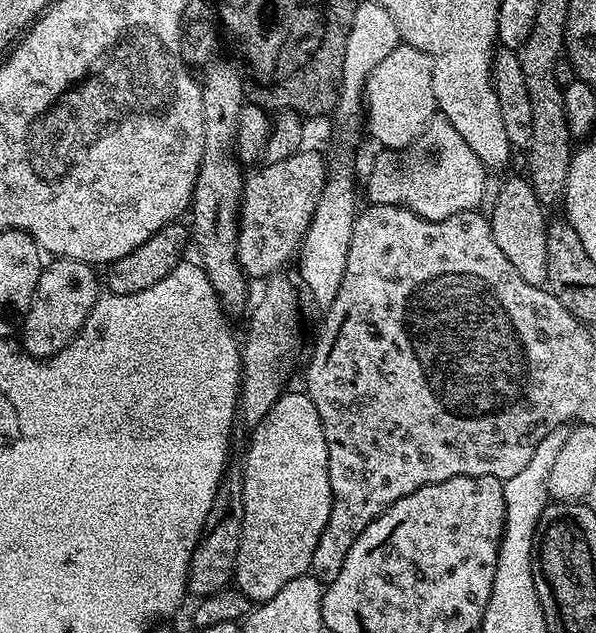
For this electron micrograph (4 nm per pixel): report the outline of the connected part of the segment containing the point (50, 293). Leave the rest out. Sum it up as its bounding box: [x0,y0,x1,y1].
[20,258,100,360]

